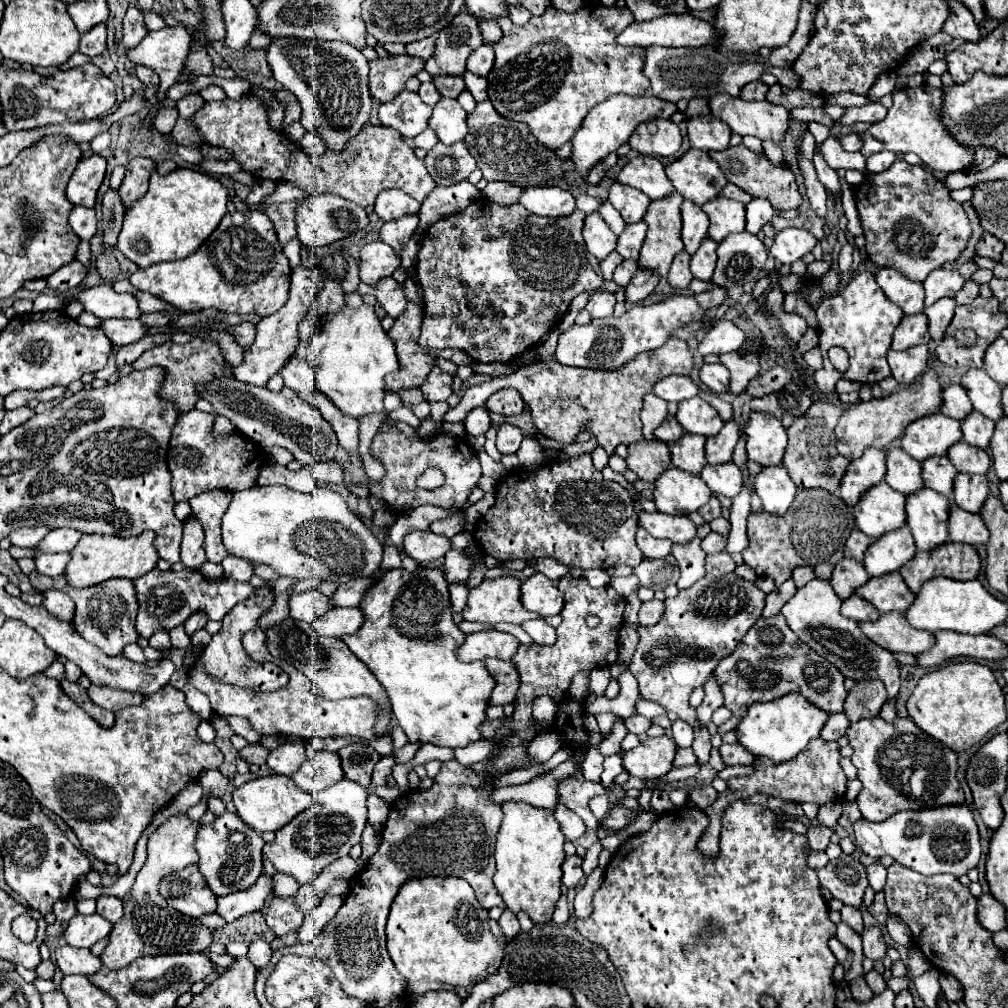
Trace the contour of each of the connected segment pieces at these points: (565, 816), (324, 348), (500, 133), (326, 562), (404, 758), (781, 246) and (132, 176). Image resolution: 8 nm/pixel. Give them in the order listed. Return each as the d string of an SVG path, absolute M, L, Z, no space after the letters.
M562 804L556 806L554 816L556 816L556 820L558 820L558 824L560 824L560 828L562 828L566 840L574 842L574 840L578 840L578 838L586 832L586 826L584 826L584 822L580 820L580 816L576 816L574 812L570 812L570 810L564 808Z
M366 304L360 308L344 306L334 314L326 314L318 322L308 346L308 364L316 372L320 392L324 392L352 418L360 418L370 412L384 412L384 376L398 368L394 344L382 330L374 308Z
M490 100L478 102L474 112L468 114L468 134L464 142L468 144L468 150L472 156L476 156L478 168L484 172L484 178L488 182L504 180L514 182L516 186L538 186L546 184L550 178L558 178L564 172L572 170L570 160L556 158L554 152L548 152L548 148L540 148L536 140L532 140L532 134L524 124L516 124L510 120L504 120L494 108Z
M260 486L244 492L234 492L232 502L222 518L222 540L230 554L268 564L278 576L296 580L330 580L346 584L352 578L368 578L380 570L382 544L362 524L362 520L348 510L348 504L340 492L326 492L332 488L316 488L310 494L290 490L286 486Z
M408 742L404 748L396 750L396 752L394 752L396 764L406 764L406 762L410 762L410 760L414 758L414 754L416 754L416 750L418 750L420 746L422 746L420 742Z
M786 228L774 236L770 254L778 264L792 264L794 260L808 254L816 244L816 238L802 228Z
M138 156L126 164L126 176L124 176L122 186L120 186L120 196L122 196L126 208L134 200L144 196L144 192L148 190L148 180L150 180L154 170L156 170L156 164L152 158Z

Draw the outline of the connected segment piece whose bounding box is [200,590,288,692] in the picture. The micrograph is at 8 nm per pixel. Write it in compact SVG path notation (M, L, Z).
M260 590L260 592L256 592L256 596L252 596L252 600L238 604L236 608L232 608L232 612L228 612L228 616L224 616L220 632L216 632L212 636L210 644L200 654L200 664L204 666L208 676L222 680L224 684L234 684L238 688L248 688L254 692L274 692L288 684L288 674L282 668L278 668L272 662L262 662L262 664L254 662L252 658L248 658L248 654L240 642L244 632L248 632L256 626L256 620L272 606L272 602L274 602L272 590Z

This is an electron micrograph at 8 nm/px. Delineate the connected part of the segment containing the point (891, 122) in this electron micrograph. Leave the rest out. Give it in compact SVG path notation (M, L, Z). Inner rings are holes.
M926 84L918 86L918 88L896 88L892 92L892 108L888 110L886 118L872 124L868 130L858 132L858 136L862 138L864 146L862 146L862 154L866 158L870 158L876 152L882 150L890 150L896 154L906 154L906 152L914 152L922 158L922 162L930 168L930 170L938 170L938 172L958 172L958 170L968 170L972 166L974 160L974 152L968 148L960 148L960 144L956 144L956 140L952 140L952 136L946 132L944 124L938 120L940 108L942 108L942 90L938 88L930 88Z

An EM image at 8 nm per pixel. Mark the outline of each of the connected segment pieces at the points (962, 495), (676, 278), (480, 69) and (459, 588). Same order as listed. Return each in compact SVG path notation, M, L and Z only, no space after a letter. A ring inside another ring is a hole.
M958 474L954 480L954 502L968 512L980 512L984 500L988 498L988 480L980 474Z
M682 250L676 254L674 262L672 262L672 268L670 268L670 274L668 274L668 284L674 288L674 290L684 290L690 286L692 282L692 272L688 268L688 260L690 256Z
M480 46L480 50L476 50L476 52L468 58L466 70L472 72L472 74L488 76L492 64L494 64L494 50L488 48L488 46Z
M450 583L449 593L451 607L454 612L462 612L466 598L468 598L468 588L466 584Z

